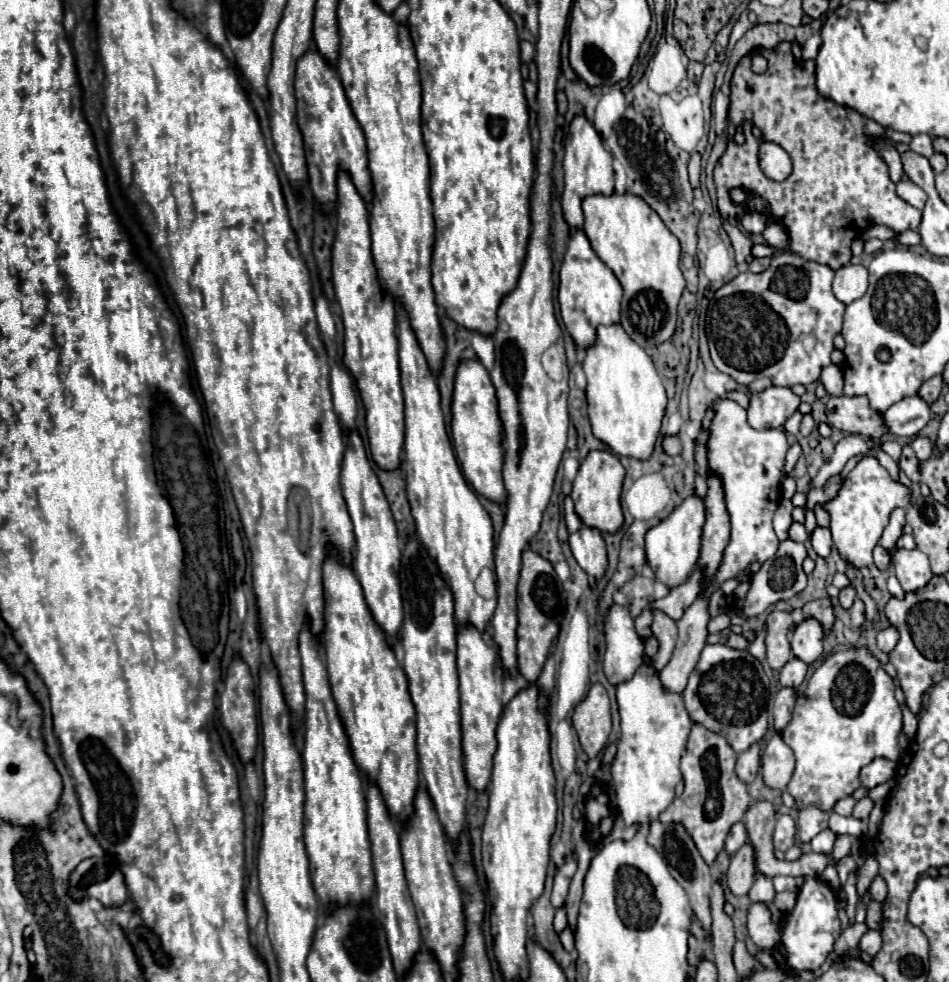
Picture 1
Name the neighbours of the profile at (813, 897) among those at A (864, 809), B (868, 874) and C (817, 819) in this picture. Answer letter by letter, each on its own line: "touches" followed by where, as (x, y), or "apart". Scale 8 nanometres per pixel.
A: apart
B: apart
C: apart

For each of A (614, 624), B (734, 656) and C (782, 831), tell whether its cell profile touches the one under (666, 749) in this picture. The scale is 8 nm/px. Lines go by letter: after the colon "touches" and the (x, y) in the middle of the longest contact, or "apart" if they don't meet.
A: touches (632, 674)
B: touches (687, 709)
C: apart

